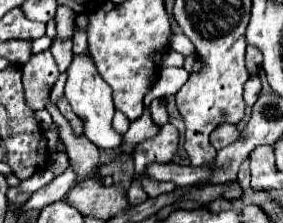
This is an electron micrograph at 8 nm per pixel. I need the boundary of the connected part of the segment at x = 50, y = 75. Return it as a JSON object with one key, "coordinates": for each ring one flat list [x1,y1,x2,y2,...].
{"coordinates":[[51,51,33,55,21,67,21,73,27,105,35,111,44,109,47,103,47,93,59,77,59,69]]}

